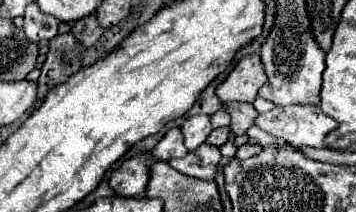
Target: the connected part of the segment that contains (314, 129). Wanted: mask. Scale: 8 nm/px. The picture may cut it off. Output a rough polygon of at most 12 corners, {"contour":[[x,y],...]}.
{"contour":[[275,106],[255,124],[295,146],[323,148],[337,122],[319,106]]}

